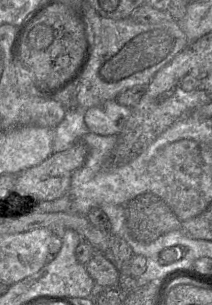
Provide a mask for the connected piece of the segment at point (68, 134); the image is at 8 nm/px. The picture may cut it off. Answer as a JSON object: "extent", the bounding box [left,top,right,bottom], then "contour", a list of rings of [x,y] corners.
{"extent":[52,109,89,153],"contour":[[[84,109],[66,110],[64,119],[53,129],[52,153],[69,149],[75,143],[81,142],[89,132],[84,120]]]}

